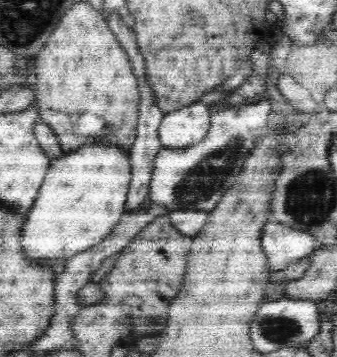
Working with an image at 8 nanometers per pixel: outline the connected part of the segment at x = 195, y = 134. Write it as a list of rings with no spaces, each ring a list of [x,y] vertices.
[[[196,102],[178,111],[167,112],[158,127],[159,141],[164,149],[190,147],[206,135],[210,123],[211,107],[204,103]]]

